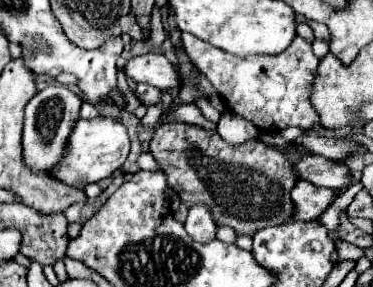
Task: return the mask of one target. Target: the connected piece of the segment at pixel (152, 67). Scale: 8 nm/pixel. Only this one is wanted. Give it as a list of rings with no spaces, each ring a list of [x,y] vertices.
[[[157,53],[137,55],[127,61],[125,73],[135,83],[147,83],[161,91],[181,87],[181,75],[165,55],[157,55]]]

